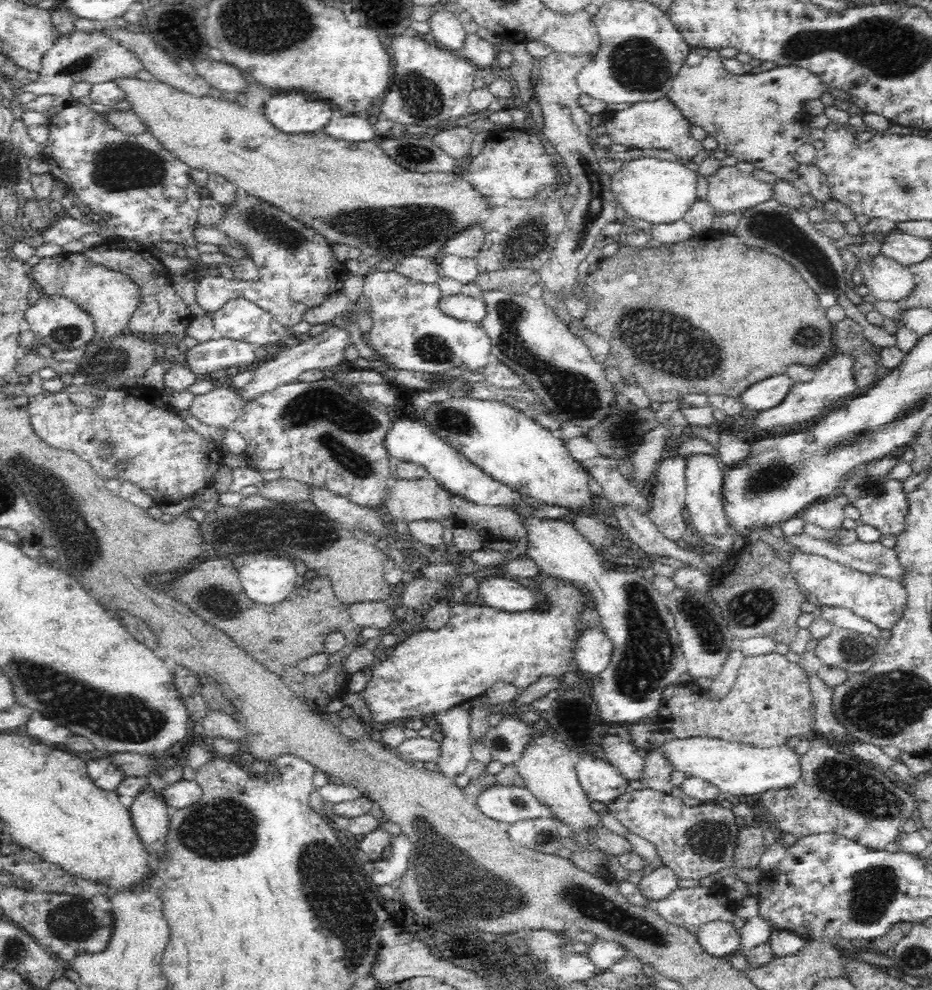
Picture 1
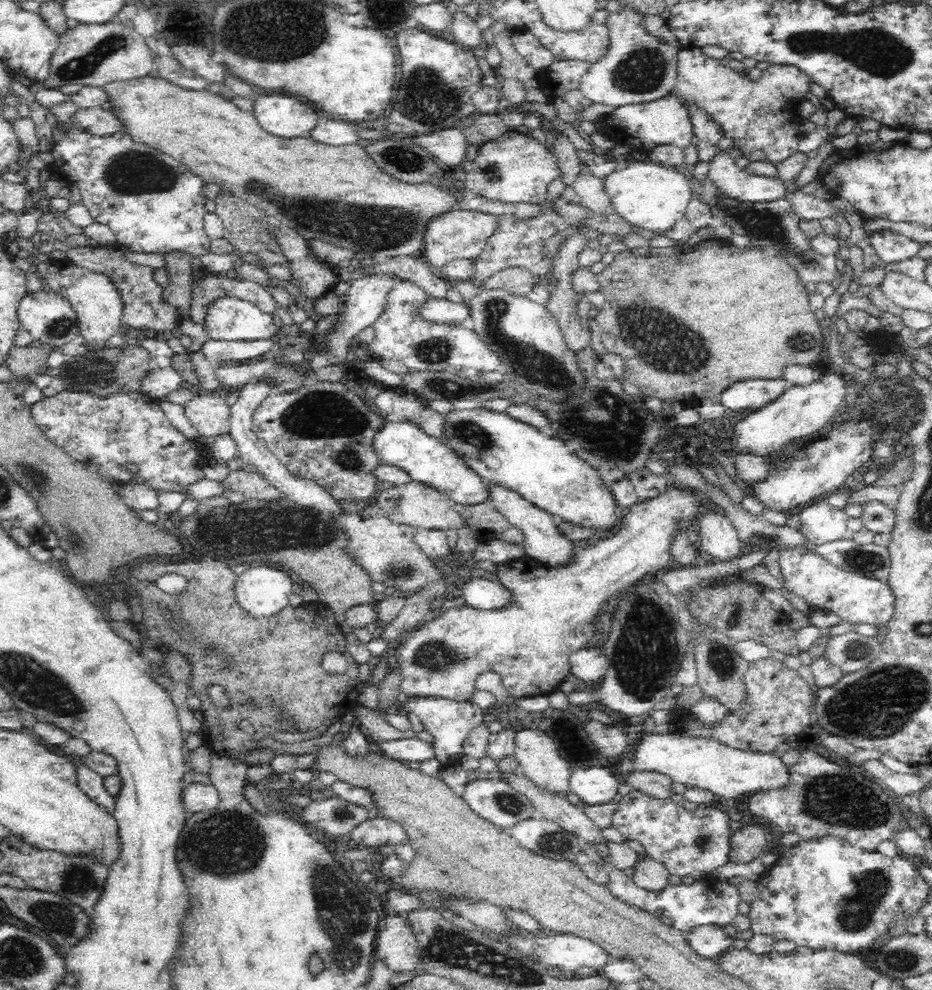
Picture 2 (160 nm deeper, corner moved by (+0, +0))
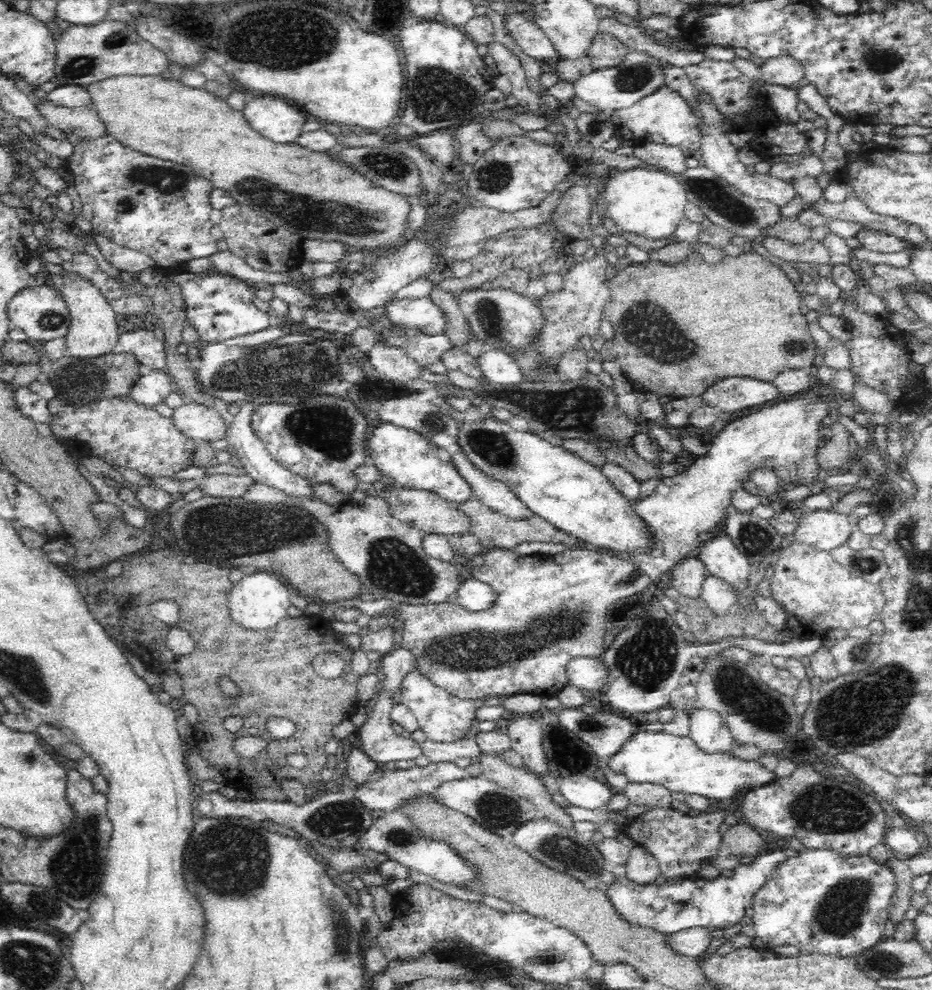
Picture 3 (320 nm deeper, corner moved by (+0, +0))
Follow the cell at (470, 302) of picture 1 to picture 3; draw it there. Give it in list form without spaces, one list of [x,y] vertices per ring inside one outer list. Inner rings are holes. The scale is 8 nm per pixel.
[[[430,298],[387,301],[383,308],[386,310],[385,322],[408,325],[410,328],[430,333],[431,336],[444,333],[448,324],[446,312]]]

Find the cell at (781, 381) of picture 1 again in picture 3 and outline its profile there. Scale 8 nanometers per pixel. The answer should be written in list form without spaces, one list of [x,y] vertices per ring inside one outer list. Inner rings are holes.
[[[732,377],[720,380],[710,386],[701,396],[720,412],[738,412],[742,408],[752,408],[781,396],[773,382],[764,382],[746,377]]]

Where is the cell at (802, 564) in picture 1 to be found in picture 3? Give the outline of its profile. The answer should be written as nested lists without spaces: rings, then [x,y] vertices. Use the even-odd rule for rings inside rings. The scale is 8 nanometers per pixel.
[[[795,542],[779,550],[771,562],[774,566],[771,597],[786,614],[785,628],[794,634],[824,637],[831,629],[868,627],[880,618],[886,599],[879,583],[853,575],[840,566],[830,552]]]

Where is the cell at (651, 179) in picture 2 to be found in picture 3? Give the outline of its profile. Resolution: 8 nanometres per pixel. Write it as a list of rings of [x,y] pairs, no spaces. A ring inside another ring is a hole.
[[[637,167],[632,170],[613,170],[604,181],[603,195],[608,217],[624,233],[630,232],[652,239],[672,238],[678,224],[685,220],[687,192],[673,173]]]

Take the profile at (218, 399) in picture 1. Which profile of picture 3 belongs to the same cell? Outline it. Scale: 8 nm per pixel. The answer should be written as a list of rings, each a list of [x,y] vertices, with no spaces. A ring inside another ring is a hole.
[[[186,401],[174,410],[172,417],[174,424],[184,435],[198,442],[212,442],[225,438],[226,420],[215,407]]]

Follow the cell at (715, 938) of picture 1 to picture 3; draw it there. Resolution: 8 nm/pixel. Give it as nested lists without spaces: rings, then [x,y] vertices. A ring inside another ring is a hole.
[[[692,927],[669,935],[670,947],[682,955],[697,959],[709,955],[712,939],[712,931],[704,927]]]

